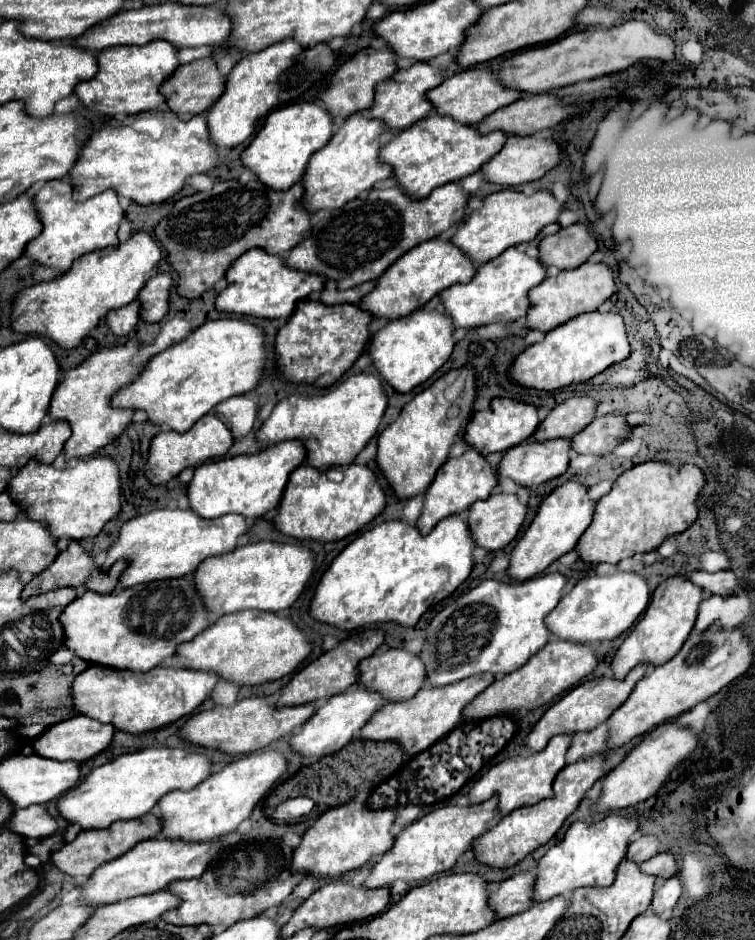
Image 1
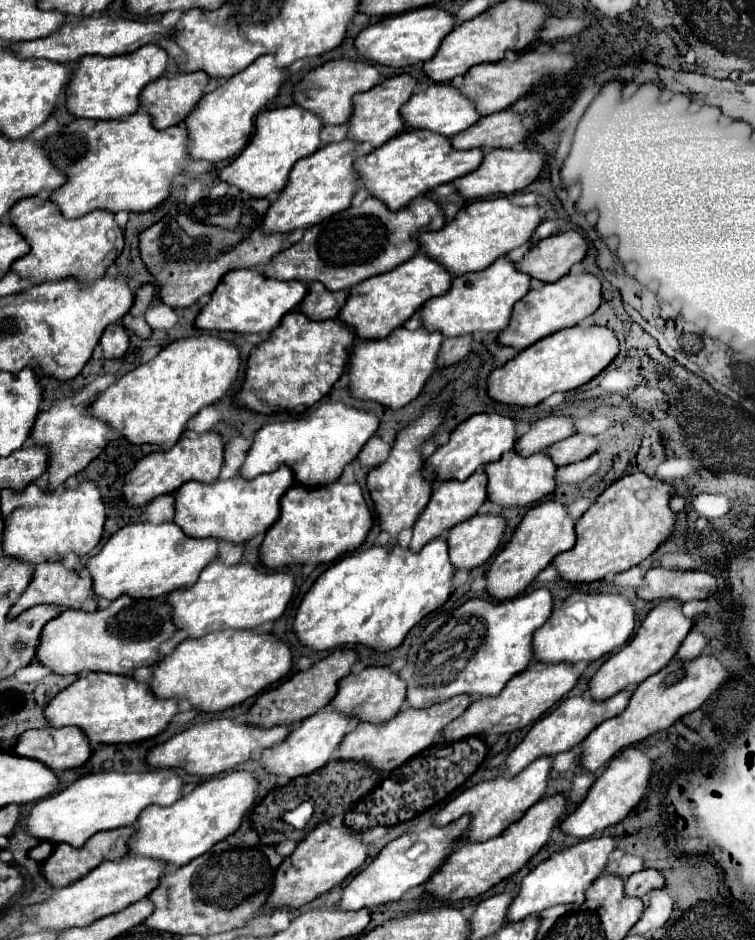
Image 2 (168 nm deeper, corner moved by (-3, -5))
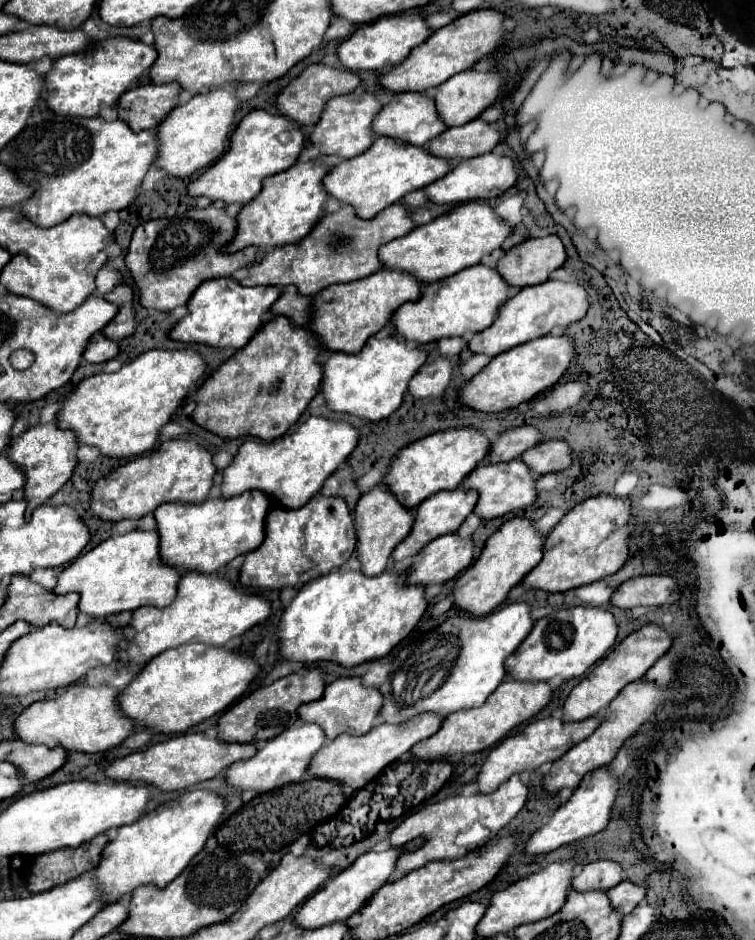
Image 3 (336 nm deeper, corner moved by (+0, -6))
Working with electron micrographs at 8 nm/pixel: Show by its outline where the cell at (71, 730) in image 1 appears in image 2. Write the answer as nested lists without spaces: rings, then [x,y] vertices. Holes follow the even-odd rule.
[[[42,727],[24,731],[12,751],[20,757],[36,759],[56,773],[80,767],[92,755],[88,739],[76,727]]]

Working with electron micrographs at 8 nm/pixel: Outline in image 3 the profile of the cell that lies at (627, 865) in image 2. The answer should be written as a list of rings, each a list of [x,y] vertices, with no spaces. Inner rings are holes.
[[[599,860],[585,864],[573,878],[573,890],[609,890],[623,880],[623,870],[617,862]]]

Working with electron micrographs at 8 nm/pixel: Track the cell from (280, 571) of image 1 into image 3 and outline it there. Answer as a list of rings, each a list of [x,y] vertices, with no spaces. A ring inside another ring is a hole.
[[[187,572],[177,588],[177,598],[167,608],[143,606],[133,612],[131,626],[135,636],[127,646],[127,662],[149,662],[157,654],[177,648],[187,642],[203,642],[211,646],[223,646],[231,638],[245,634],[255,624],[271,616],[271,600],[259,594],[251,594],[245,586],[233,584],[219,574]]]

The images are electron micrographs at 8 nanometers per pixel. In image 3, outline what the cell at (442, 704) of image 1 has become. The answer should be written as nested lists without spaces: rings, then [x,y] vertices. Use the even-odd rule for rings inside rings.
[[[423,712],[423,714],[413,716],[411,720],[407,720],[403,724],[379,724],[363,736],[341,734],[335,740],[331,740],[329,744],[325,744],[315,754],[315,758],[311,760],[311,772],[315,776],[341,780],[349,788],[357,790],[357,788],[365,786],[369,780],[373,780],[385,766],[389,766],[391,762],[395,762],[403,754],[411,752],[411,748],[417,742],[433,736],[441,728],[441,724],[443,724],[441,716],[435,716],[433,712]]]

